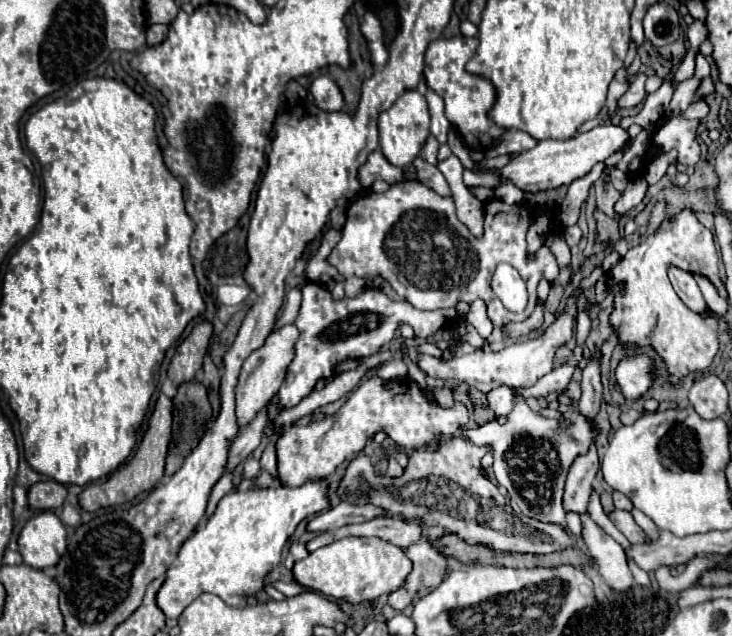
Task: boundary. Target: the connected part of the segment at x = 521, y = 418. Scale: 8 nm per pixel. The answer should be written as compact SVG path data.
M518 399L506 423L488 421L472 429L462 429L462 435L476 447L490 447L494 457L494 475L498 483L508 489L510 499L518 503L524 515L566 527L566 513L562 507L564 481L574 459L588 453L590 445L596 443L600 435L596 421L584 417L578 409L564 411L560 419L548 419L534 413L524 399Z

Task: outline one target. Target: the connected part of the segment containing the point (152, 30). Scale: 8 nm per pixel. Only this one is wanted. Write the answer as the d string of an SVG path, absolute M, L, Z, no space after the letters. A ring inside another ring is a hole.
M148 25L148 31L146 31L146 41L148 45L160 45L168 35L168 27L166 25Z

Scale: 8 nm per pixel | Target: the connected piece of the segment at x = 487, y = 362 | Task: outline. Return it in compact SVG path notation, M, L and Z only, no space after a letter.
M568 299L568 305L562 313L558 313L556 321L544 331L542 337L524 341L524 343L516 343L510 345L498 353L494 351L480 351L476 349L474 353L462 355L462 357L450 357L450 359L442 359L442 357L432 357L432 355L424 355L418 353L418 367L434 377L434 379L442 379L442 381L454 381L454 383L468 383L484 393L488 393L492 387L500 387L500 385L510 385L510 387L530 387L534 385L540 377L544 377L546 373L552 371L552 357L556 353L556 349L560 345L564 345L570 337L572 337L572 325L576 319L576 299Z

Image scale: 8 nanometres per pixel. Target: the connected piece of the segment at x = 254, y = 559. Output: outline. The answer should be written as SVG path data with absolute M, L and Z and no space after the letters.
M310 481L302 487L282 487L274 485L272 489L248 489L246 493L232 491L224 495L216 511L206 519L206 523L198 525L194 533L182 543L176 563L168 567L164 583L156 593L156 603L168 619L178 619L182 611L202 593L218 595L230 607L246 607L246 599L256 595L264 587L264 577L280 563L282 547L286 539L294 533L296 525L314 513L320 513L328 507L326 499L326 483L324 481Z

